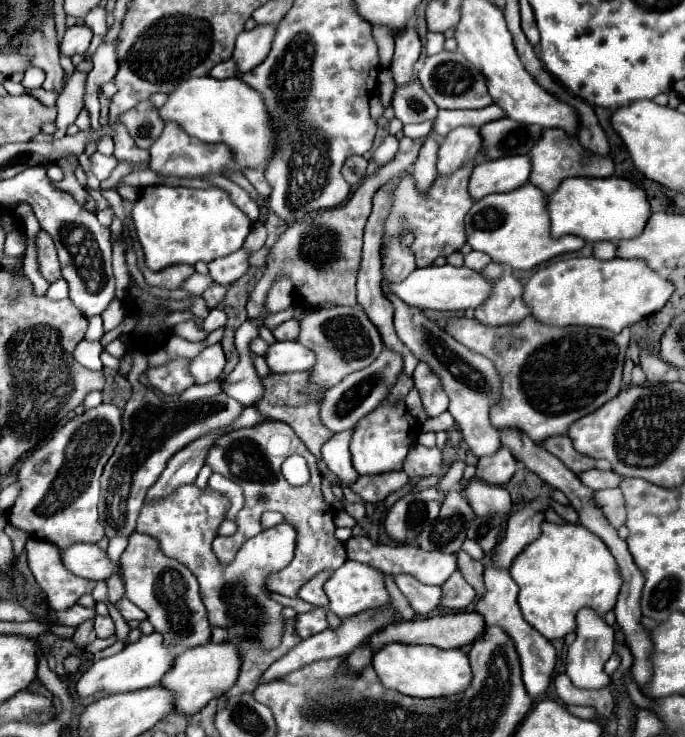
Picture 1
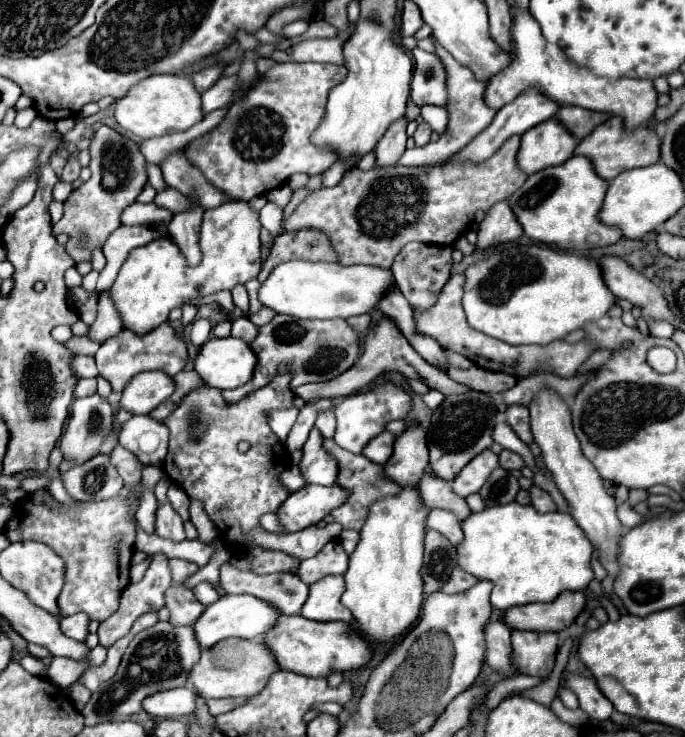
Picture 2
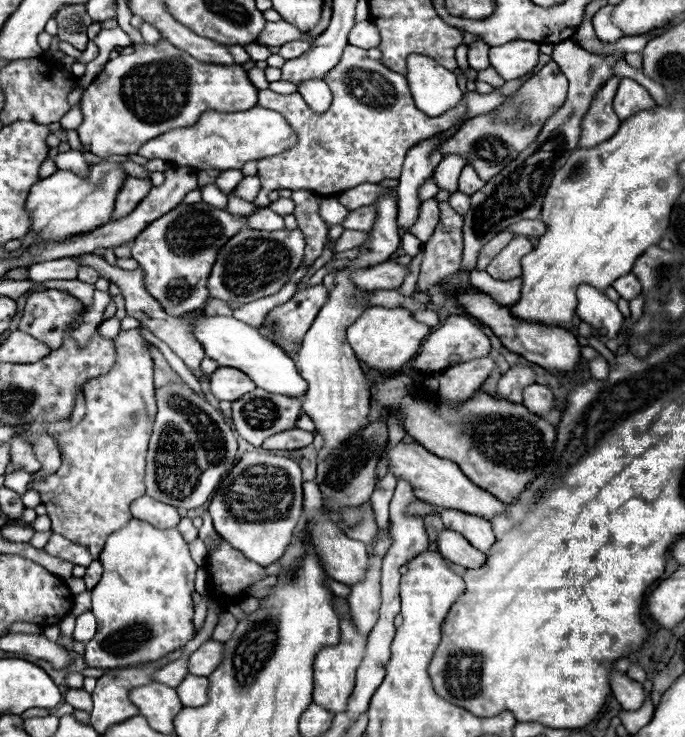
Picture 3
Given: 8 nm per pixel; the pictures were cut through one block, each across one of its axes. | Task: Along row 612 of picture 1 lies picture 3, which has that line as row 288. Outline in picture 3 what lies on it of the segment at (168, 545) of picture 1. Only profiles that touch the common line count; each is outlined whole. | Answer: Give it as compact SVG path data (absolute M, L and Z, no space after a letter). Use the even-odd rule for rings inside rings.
M252 228L240 230L218 252L218 258L208 278L210 296L226 302L246 304L256 298L276 294L292 278L296 268L302 264L304 246L306 246L304 234L298 228L296 230L282 228L274 232L252 230Z

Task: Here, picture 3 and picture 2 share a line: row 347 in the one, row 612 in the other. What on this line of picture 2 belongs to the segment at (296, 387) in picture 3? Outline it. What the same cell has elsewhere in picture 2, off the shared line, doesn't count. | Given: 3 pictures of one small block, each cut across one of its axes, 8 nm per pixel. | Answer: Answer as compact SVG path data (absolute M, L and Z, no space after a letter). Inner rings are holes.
M228 594L224 598L218 598L214 604L210 604L200 618L192 624L196 642L200 644L200 648L212 648L212 644L218 644L220 640L226 638L244 638L244 640L252 640L262 636L264 632L268 632L268 628L272 628L272 624L276 622L276 618L280 616L280 612L276 608L272 608L270 604L248 596L248 594Z

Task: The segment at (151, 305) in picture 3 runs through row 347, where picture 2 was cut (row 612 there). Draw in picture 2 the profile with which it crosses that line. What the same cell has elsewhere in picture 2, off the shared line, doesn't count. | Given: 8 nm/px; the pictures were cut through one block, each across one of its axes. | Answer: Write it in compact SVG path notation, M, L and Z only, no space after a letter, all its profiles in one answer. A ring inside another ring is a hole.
M172 584L166 594L166 608L170 610L170 624L176 624L176 626L186 626L186 624L192 624L202 612L204 612L204 606L194 598L192 590L186 588L186 586L178 586L178 584Z

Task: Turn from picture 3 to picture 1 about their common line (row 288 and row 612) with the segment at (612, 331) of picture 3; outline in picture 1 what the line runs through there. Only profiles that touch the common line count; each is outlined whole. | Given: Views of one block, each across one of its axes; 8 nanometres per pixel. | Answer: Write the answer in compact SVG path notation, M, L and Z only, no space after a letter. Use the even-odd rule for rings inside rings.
M582 608L576 616L576 640L568 648L566 656L566 674L578 688L604 688L610 684L610 676L604 672L604 662L614 652L614 628L604 622L604 618L598 612L592 612L590 608Z

